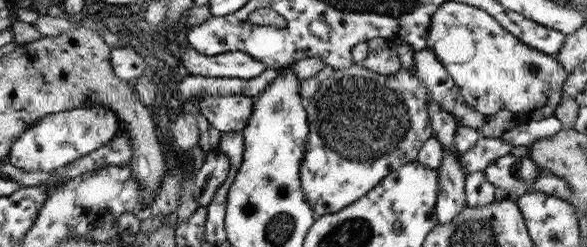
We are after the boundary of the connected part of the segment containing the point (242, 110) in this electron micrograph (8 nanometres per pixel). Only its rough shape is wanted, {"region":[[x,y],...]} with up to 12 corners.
{"region":[[205,97],[200,113],[221,133],[241,131],[255,97]]}

